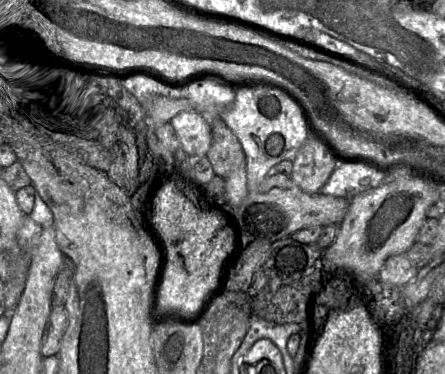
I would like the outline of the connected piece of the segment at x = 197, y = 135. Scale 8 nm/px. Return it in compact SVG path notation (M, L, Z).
M195 110L183 111L172 120L172 126L187 156L205 156L212 145L210 118Z

